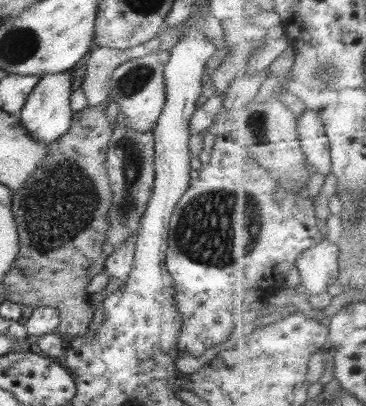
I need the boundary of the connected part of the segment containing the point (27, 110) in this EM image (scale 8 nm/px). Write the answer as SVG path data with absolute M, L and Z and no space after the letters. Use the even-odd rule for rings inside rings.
M72 70L64 71L62 74L46 74L36 84L36 87L26 100L24 107L20 110L18 120L20 126L28 131L32 138L40 144L52 144L60 136L66 134L72 125L73 112L70 108L70 93L72 92Z

